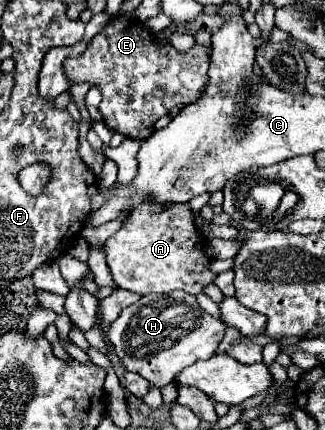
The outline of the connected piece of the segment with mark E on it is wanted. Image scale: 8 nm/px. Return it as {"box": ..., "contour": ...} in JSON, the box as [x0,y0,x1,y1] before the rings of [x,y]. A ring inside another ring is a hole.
{"box":[64,16,212,140],"contour":[[[112,16],[112,20],[104,26],[102,32],[98,32],[86,46],[86,50],[76,56],[68,58],[64,62],[66,76],[72,84],[76,82],[92,82],[102,92],[102,102],[98,106],[102,114],[102,122],[132,140],[146,140],[154,132],[154,122],[168,114],[174,106],[188,106],[192,102],[198,102],[206,90],[208,84],[208,68],[210,68],[210,50],[212,46],[194,44],[190,52],[178,52],[170,44],[160,44],[156,36],[134,16]]]}

